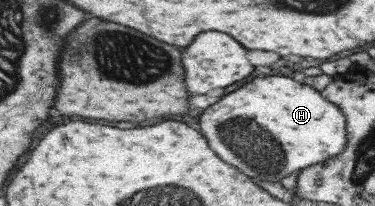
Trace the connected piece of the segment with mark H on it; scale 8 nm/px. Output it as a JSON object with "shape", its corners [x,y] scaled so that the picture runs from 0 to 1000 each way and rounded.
{"shape":[[[763,369],[677,379],[645,427],[603,456],[581,505],[560,515],[533,563],[539,583],[528,587],[536,636],[549,650],[565,728],[576,728],[587,767],[624,796],[635,825],[651,825],[651,845],[672,864],[699,864],[720,883],[744,883],[776,835],[800,835],[901,757],[925,689],[917,558],[904,519],[869,495],[837,427],[784,398]]]}

